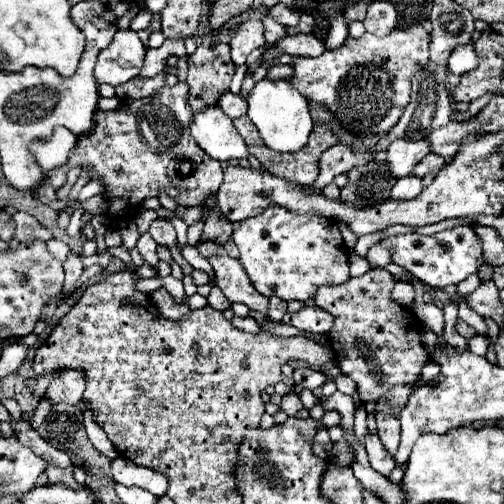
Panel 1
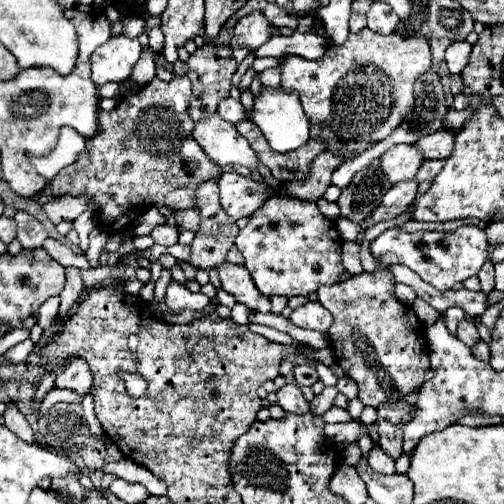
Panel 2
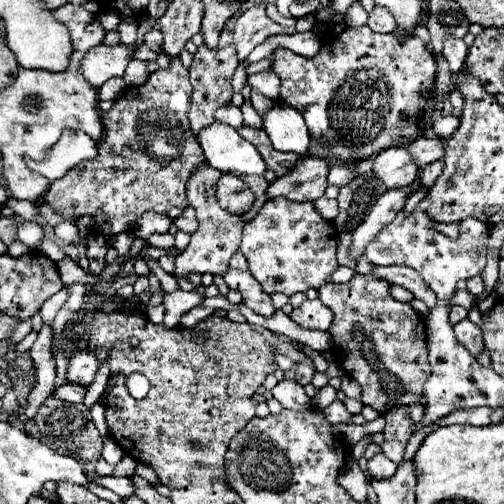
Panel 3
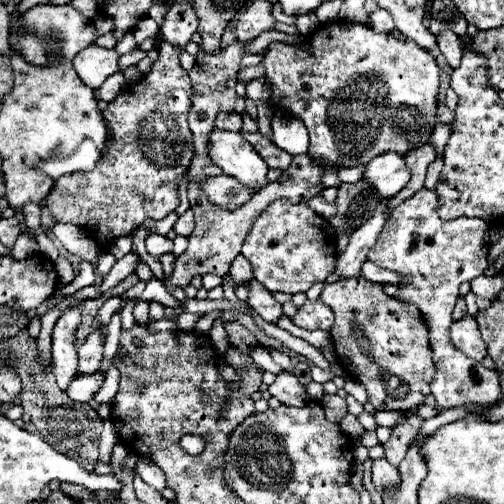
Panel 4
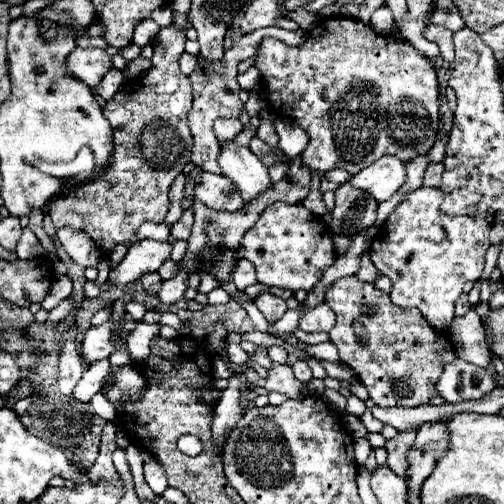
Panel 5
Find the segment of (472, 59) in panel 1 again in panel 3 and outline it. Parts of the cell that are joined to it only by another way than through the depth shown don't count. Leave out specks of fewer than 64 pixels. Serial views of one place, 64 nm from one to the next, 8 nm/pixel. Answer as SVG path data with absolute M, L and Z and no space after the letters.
M446 38L442 56L448 60L448 64L450 64L450 72L456 74L456 72L462 70L464 60L466 60L466 54L468 54L468 46L466 46L466 42L456 40L456 38Z

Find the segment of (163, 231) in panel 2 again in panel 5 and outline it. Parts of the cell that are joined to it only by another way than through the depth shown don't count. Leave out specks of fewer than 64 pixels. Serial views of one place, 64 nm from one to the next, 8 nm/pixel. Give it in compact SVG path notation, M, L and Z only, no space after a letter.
M142 240L132 244L124 260L110 272L106 286L128 286L138 282L144 272L156 272L170 252L172 244L168 240Z

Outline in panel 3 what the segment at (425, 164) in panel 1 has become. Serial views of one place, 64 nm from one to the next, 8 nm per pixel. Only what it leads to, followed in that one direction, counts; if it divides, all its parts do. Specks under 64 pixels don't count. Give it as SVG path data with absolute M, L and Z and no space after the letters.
M436 160L436 162L426 164L426 166L420 170L420 180L422 180L422 186L430 188L430 186L436 182L436 178L440 176L442 168L444 168L444 160Z

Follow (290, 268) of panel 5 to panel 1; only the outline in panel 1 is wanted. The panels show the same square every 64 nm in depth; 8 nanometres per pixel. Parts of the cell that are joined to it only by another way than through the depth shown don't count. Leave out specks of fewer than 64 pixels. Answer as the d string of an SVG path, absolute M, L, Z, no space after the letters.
M272 206L266 208L260 216L254 216L252 220L242 220L240 228L232 234L234 244L240 250L240 264L246 270L252 286L266 298L278 296L286 302L290 300L310 300L318 286L324 284L342 284L350 278L350 266L348 266L348 250L344 246L342 234L338 230L338 224L332 220L324 220L322 216L308 216L308 214L292 214L284 208Z

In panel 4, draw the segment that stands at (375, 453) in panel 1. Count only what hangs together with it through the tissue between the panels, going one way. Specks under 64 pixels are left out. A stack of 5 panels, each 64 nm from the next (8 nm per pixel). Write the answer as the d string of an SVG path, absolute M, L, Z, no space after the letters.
M378 458L372 462L372 482L376 490L382 494L388 488L394 488L398 484L398 470L388 464L388 460Z

